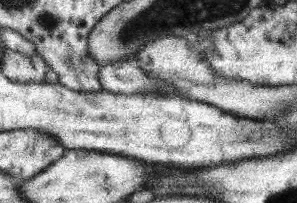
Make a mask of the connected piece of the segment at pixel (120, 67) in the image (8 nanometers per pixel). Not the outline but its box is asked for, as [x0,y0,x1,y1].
[99,60,155,93]

